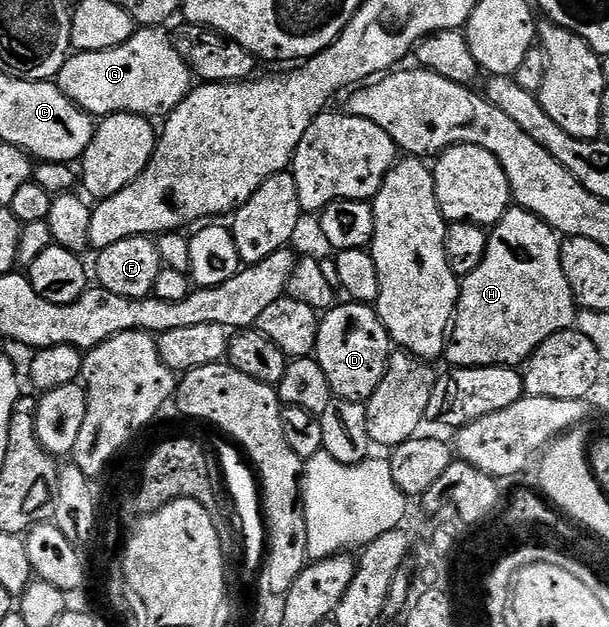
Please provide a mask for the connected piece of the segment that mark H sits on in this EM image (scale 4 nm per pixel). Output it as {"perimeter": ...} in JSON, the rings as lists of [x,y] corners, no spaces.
{"perimeter":[[[511,206],[504,214],[504,218],[500,218],[500,222],[489,229],[488,235],[490,241],[486,247],[484,262],[480,262],[480,266],[476,266],[476,270],[472,270],[472,274],[468,274],[461,281],[457,315],[453,319],[452,335],[449,337],[448,347],[444,353],[445,359],[450,359],[449,363],[455,368],[475,368],[476,366],[496,366],[497,364],[507,366],[525,365],[531,354],[540,346],[540,342],[552,338],[552,334],[563,332],[565,328],[573,328],[576,324],[576,301],[572,290],[568,286],[568,278],[564,274],[562,240],[559,233],[555,232],[552,226],[545,224],[536,214],[517,206]]]}

